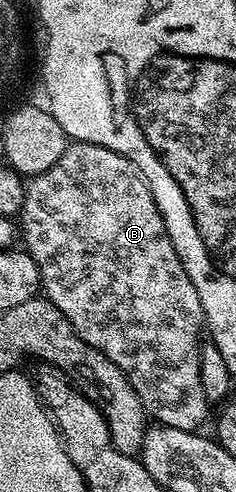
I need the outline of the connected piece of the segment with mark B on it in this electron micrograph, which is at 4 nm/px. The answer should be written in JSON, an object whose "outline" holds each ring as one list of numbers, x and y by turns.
{"outline":[[83,142,69,143,62,158,58,158,58,162,50,170,46,170,40,176,33,176,27,181,24,190,23,216,22,244,24,240,23,247,34,258,34,262,38,262,40,283,46,299,54,306,58,306,58,310,62,310,62,314,68,319,70,326,74,326,74,330,80,335,82,342,102,350,102,354,106,354,106,358,110,358,110,362,114,362,114,366,118,366,118,370,122,370,122,374,126,374,126,378,130,382,130,386,134,386,138,398,142,398,145,412,156,424,165,424,174,430,197,431,201,427,199,424,207,418,208,411,210,411,206,394,202,394,202,374,200,373,200,345,202,343,200,332,202,336,206,328,202,302,198,298,198,290,194,286,194,282,190,282,190,278,174,250,174,242,170,242,168,231,162,222,162,214,152,197,152,191,136,167,126,158,122,158,122,154,114,154,114,150,106,150,106,146]]}

